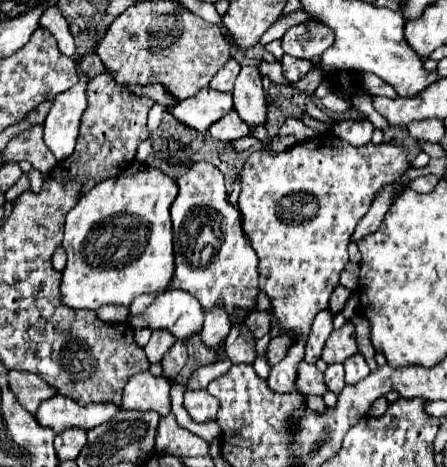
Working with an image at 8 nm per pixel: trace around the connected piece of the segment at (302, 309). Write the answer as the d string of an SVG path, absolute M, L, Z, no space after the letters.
M322 133L314 139L300 141L282 153L268 149L254 151L238 173L242 183L238 209L242 215L242 229L258 255L258 287L270 299L272 315L278 319L280 333L294 335L286 357L270 369L266 379L274 393L298 393L298 363L304 359L304 345L310 333L310 325L316 313L328 307L328 297L338 285L338 273L348 263L350 235L354 233L356 223L368 213L380 189L400 179L408 167L410 161L402 145L366 143L362 147L354 147L340 137L334 137L334 133Z

